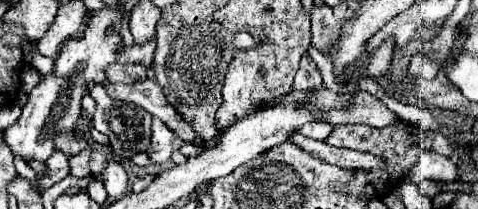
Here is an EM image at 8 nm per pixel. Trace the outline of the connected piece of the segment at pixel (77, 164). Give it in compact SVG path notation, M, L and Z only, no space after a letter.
M83 150L81 154L69 158L69 170L71 170L71 176L77 176L77 178L83 178L83 176L89 176L89 156L91 156L93 150Z

